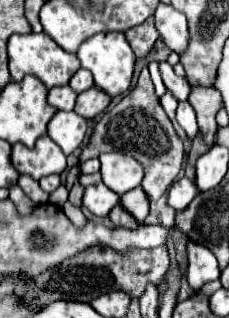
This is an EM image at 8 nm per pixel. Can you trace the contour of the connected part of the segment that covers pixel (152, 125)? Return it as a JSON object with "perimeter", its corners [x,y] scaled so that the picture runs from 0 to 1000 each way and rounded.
{"perimeter":[[[620,217],[594,274],[550,305],[533,305],[533,318],[515,330],[480,336],[445,362],[445,374],[410,399],[393,450],[358,469],[349,506],[498,475],[498,462],[507,462],[507,475],[559,475],[594,506],[620,513],[620,525],[629,525],[620,594],[646,607],[655,632],[681,632],[690,619],[707,619],[795,531],[795,513],[803,513],[795,443],[769,425],[734,362],[716,355],[716,343],[690,318],[690,299],[672,292],[672,267],[655,255],[646,217]]]}

